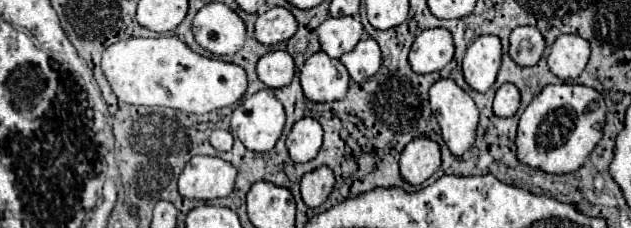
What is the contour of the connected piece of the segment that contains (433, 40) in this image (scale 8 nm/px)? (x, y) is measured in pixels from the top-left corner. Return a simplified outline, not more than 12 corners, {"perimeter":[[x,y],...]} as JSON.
{"perimeter":[[445,28],[423,30],[409,52],[419,74],[437,72],[453,58]]}

